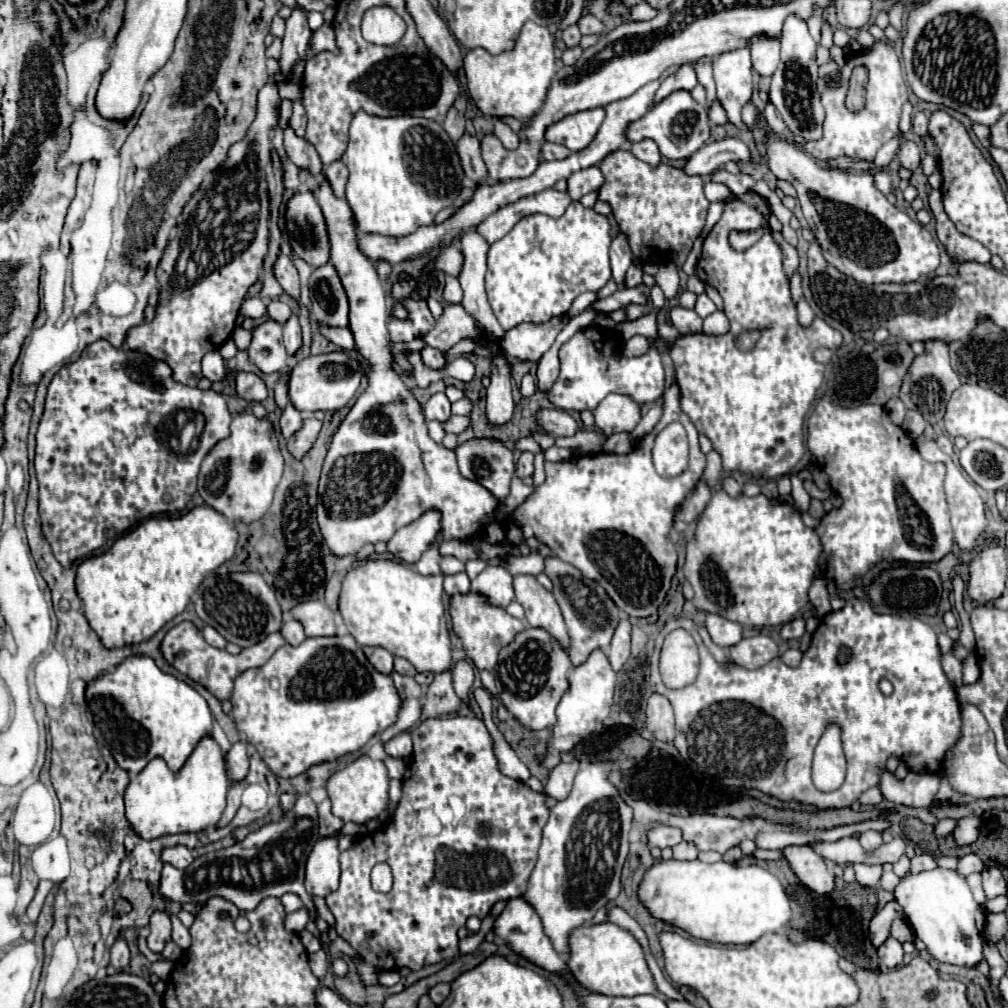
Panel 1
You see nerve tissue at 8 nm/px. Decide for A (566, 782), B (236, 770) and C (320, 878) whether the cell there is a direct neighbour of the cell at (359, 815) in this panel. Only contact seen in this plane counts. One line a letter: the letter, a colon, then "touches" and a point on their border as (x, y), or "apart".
A: apart
B: apart
C: touches (354, 821)

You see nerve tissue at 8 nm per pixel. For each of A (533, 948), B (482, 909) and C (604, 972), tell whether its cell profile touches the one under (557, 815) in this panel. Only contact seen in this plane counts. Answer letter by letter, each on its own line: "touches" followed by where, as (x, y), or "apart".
A: touches (542, 927)
B: touches (538, 852)
C: touches (570, 932)

